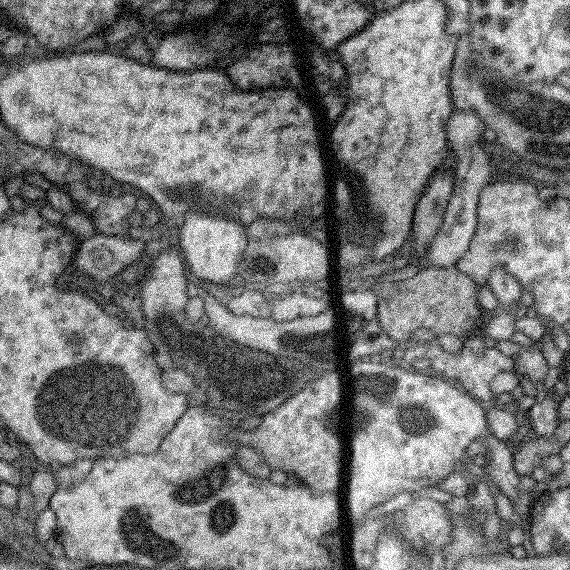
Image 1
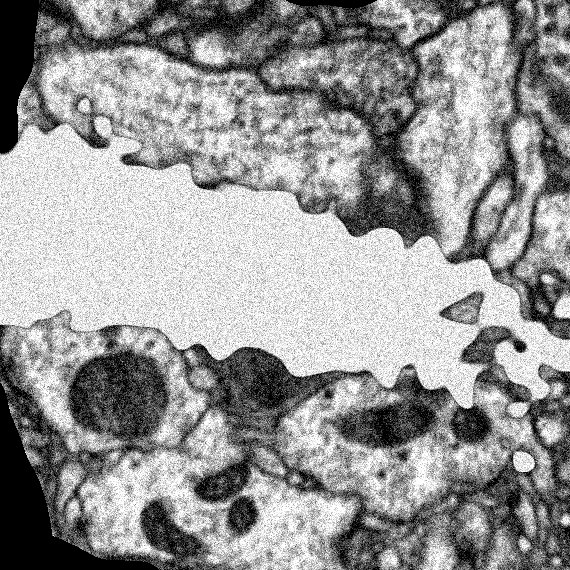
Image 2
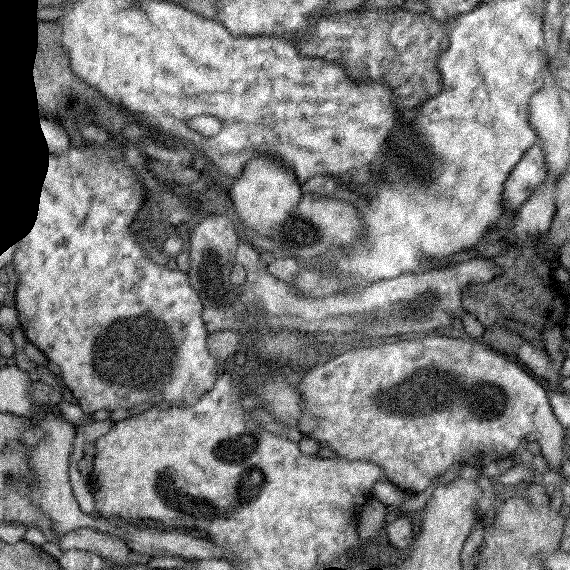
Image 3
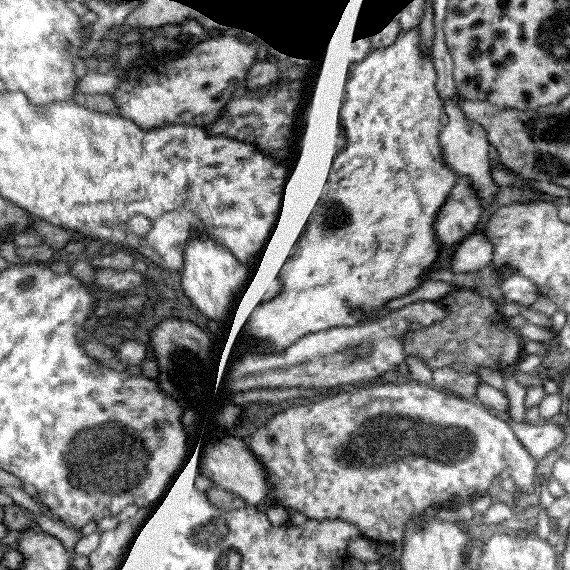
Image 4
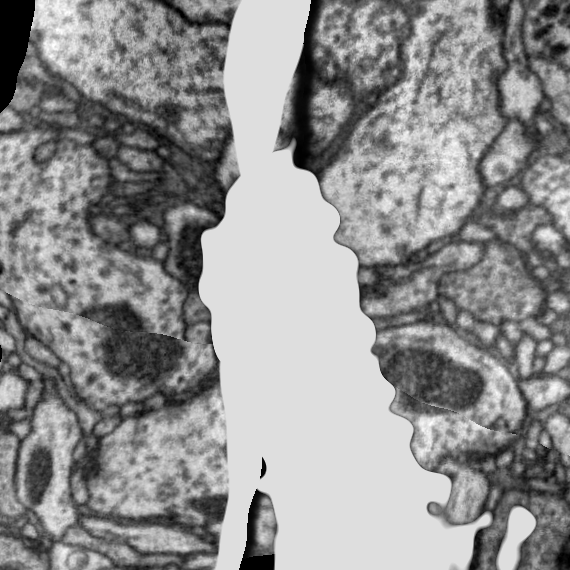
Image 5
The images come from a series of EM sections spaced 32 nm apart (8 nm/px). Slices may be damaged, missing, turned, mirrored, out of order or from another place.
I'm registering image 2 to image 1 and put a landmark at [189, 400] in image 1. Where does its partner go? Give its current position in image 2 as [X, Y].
[212, 396]

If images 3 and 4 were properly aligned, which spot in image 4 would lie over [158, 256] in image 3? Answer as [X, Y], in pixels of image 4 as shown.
[115, 362]

